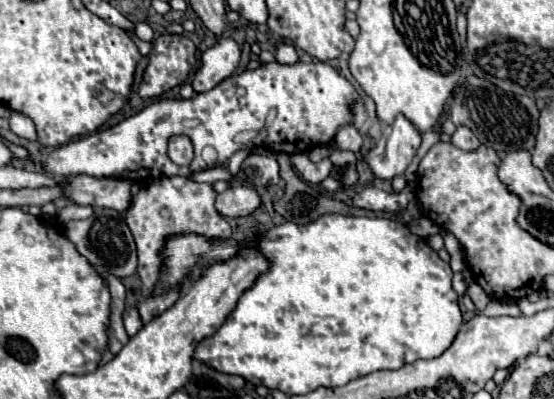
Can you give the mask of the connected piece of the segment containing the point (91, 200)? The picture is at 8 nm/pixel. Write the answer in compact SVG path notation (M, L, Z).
M75 176L69 180L69 186L63 188L65 198L77 202L81 206L101 206L113 208L121 214L129 210L133 204L131 180L125 178L91 178L91 176Z

